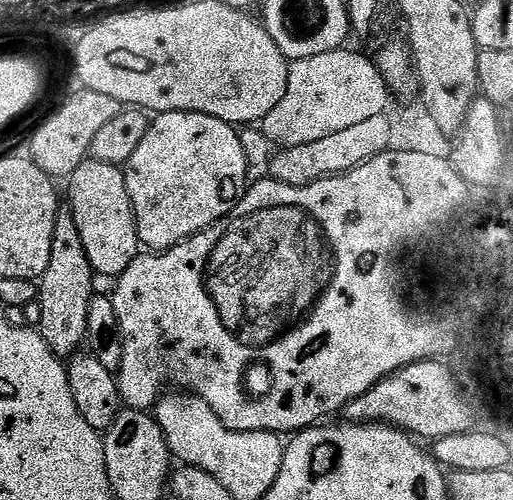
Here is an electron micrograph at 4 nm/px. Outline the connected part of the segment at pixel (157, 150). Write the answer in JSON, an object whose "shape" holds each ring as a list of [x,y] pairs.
{"shape":[[[178,110],[175,113],[159,114],[159,116],[149,124],[145,138],[138,143],[134,155],[130,155],[128,164],[123,166],[123,170],[124,178],[126,179],[126,187],[130,191],[130,203],[134,207],[140,243],[141,246],[148,251],[173,249],[174,246],[181,245],[184,241],[190,240],[195,233],[200,233],[203,229],[208,229],[212,225],[223,221],[224,218],[228,216],[229,211],[240,202],[241,197],[244,196],[250,185],[247,177],[246,155],[243,154],[239,132],[237,132],[233,126],[223,122],[222,119],[215,118],[214,115],[188,113],[186,110]]]}

